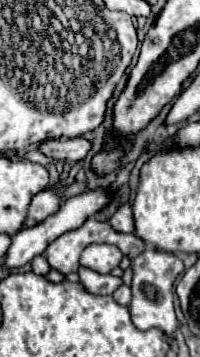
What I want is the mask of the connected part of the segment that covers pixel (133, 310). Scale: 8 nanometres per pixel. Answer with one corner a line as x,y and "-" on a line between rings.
148,247
144,253
140,253
136,259
132,259
134,267
134,279
132,279
132,303
130,303
130,315
132,323
146,331
146,329
160,329
170,339
176,339
178,319
174,313
174,283
184,273
184,263
180,257
172,253
164,253
160,249

